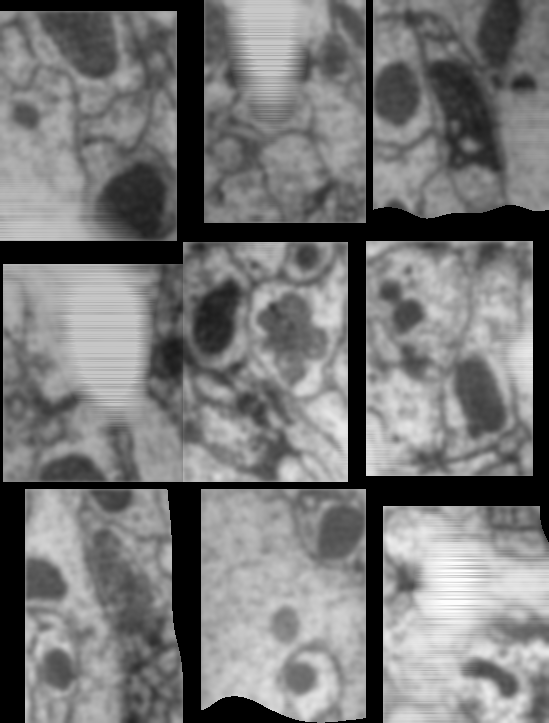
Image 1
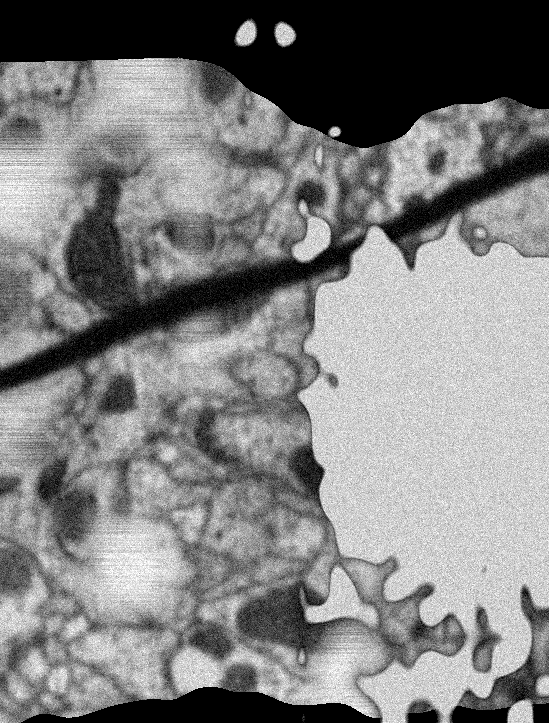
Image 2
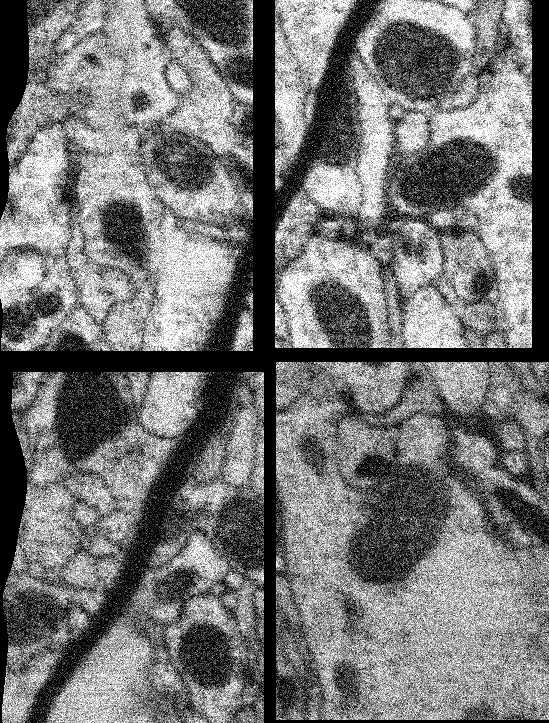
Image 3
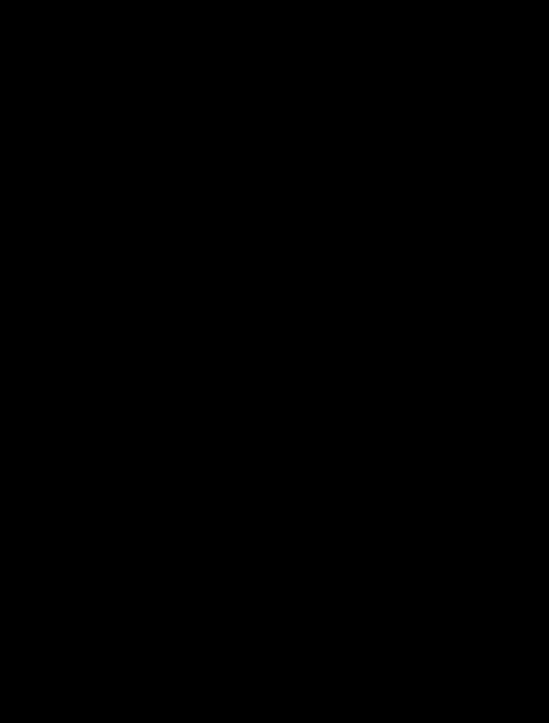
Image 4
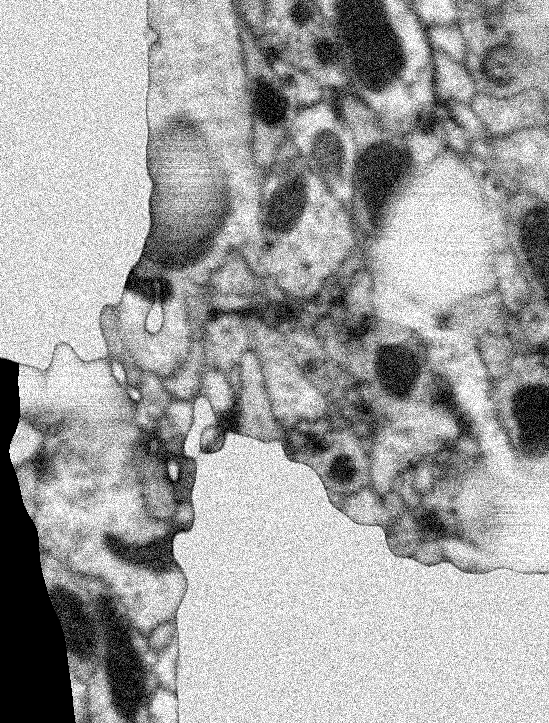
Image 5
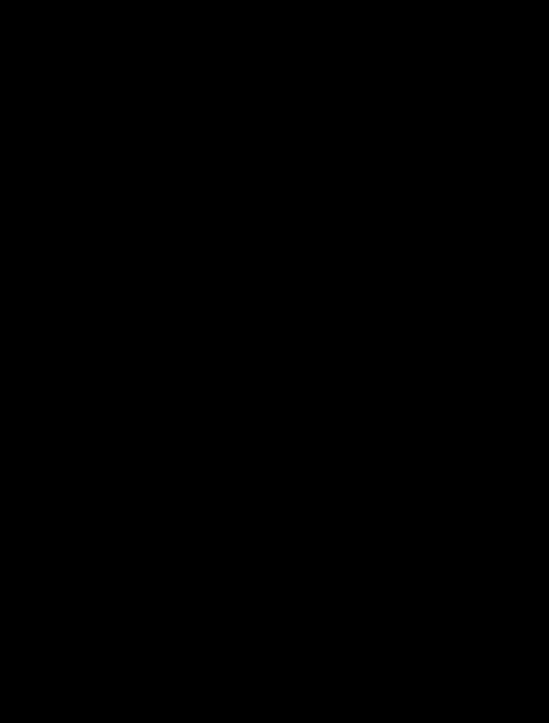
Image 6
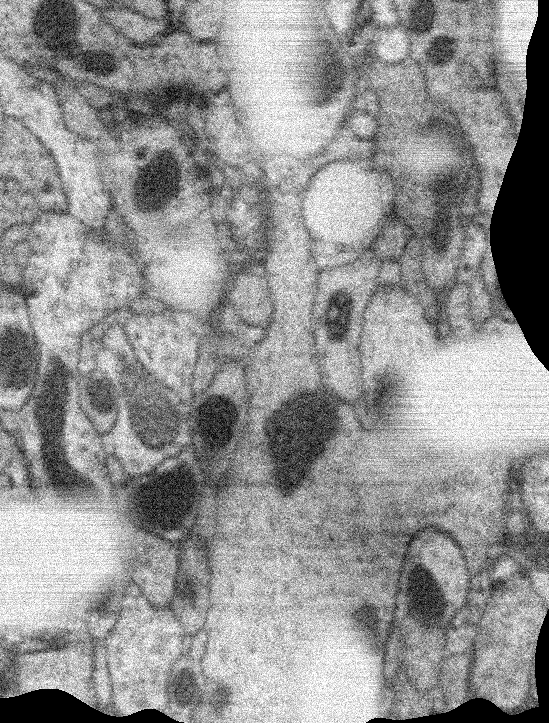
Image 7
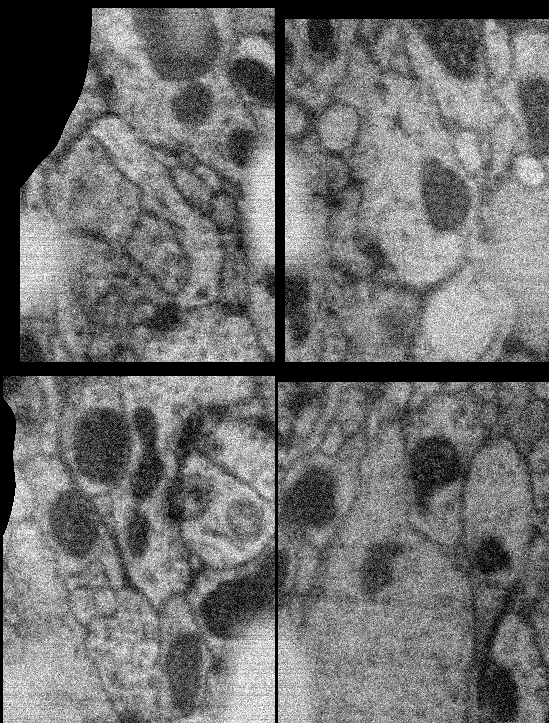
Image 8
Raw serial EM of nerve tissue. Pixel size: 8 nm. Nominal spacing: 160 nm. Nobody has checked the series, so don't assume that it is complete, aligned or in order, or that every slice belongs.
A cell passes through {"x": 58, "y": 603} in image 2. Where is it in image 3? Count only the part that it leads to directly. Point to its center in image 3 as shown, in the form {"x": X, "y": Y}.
{"x": 119, "y": 206}

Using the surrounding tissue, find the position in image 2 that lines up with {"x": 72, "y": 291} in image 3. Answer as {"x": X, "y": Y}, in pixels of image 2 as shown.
{"x": 201, "y": 618}

